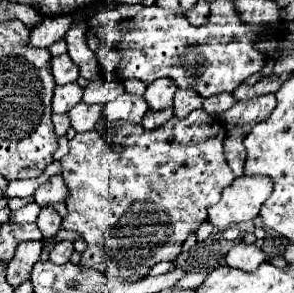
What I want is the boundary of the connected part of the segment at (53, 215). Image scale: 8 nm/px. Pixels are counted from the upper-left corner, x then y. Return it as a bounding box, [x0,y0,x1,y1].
[37,207,61,239]

